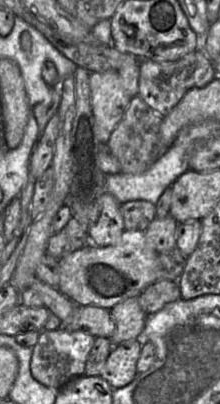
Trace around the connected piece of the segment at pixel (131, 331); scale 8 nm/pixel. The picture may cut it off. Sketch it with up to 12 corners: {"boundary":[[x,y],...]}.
{"boundary":[[138,296],[122,301],[109,312],[115,330],[112,347],[136,340],[147,314]]}

